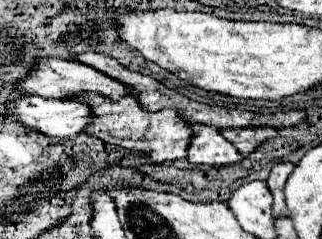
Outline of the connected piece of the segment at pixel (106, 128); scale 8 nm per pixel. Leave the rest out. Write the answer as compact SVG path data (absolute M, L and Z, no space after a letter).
M73 94L67 98L81 100L87 102L87 106L91 106L93 118L85 126L85 134L89 136L95 136L107 144L115 144L127 150L143 152L151 158L153 164L163 164L167 160L179 160L187 156L187 146L191 142L193 132L175 110L145 112L133 96L123 96L119 102L111 102L107 98L101 98L99 94Z

